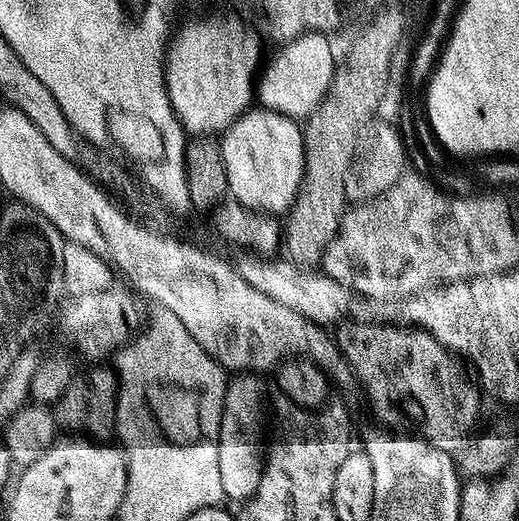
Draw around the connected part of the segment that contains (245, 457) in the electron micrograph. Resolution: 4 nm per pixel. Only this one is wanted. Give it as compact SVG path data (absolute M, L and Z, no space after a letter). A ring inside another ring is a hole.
M236 375L229 380L224 392L224 406L218 435L218 471L222 474L222 489L229 502L247 501L254 495L254 491L258 491L258 483L262 479L266 456L266 421L264 425L264 385L260 381L263 380L256 375Z

